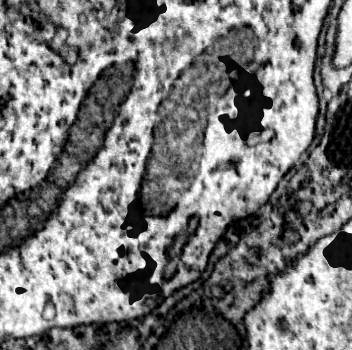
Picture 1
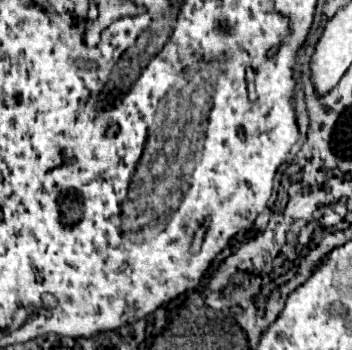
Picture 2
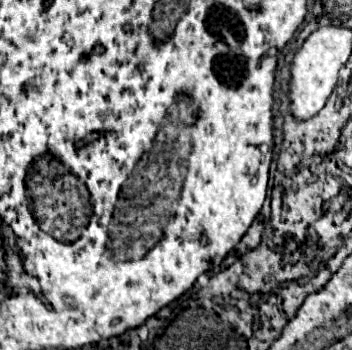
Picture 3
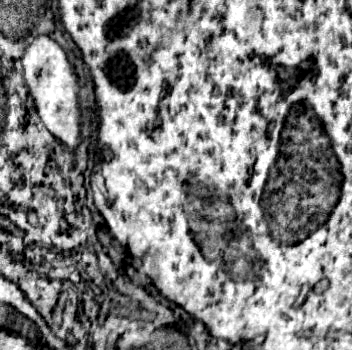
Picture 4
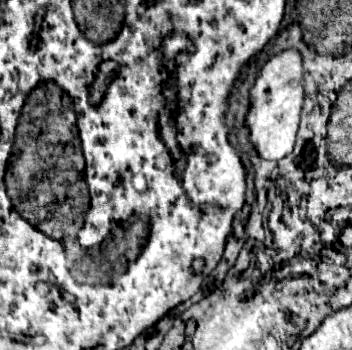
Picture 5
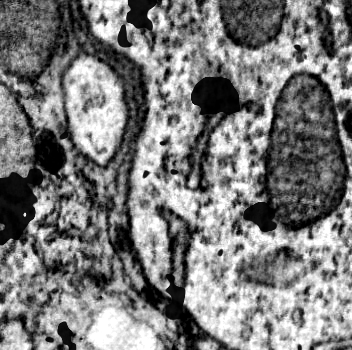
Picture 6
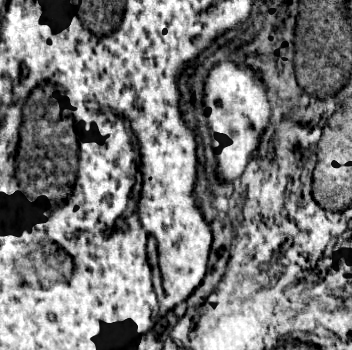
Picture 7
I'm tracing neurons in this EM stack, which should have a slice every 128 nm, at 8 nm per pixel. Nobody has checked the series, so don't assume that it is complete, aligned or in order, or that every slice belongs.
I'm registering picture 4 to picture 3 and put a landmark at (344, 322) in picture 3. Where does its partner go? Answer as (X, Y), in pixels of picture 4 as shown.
(7, 322)

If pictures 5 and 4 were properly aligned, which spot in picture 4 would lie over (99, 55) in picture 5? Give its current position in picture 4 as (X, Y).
(252, 55)

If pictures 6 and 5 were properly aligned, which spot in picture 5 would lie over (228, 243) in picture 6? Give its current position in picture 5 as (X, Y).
(123, 243)

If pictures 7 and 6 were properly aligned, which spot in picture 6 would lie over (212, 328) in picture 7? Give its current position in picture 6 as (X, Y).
(139, 328)

